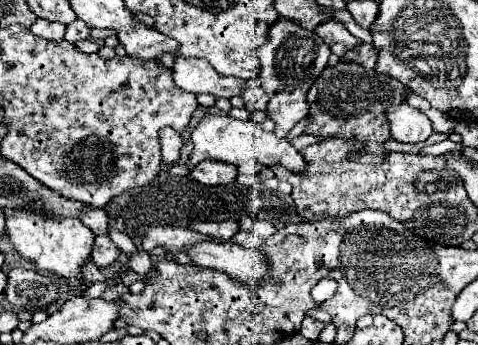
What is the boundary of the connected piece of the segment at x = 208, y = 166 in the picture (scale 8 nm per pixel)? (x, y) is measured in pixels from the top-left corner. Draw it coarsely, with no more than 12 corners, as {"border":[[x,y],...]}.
{"border":[[201,161],[191,177],[205,185],[235,181],[237,167],[223,161]]}

